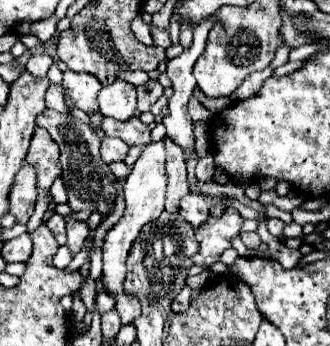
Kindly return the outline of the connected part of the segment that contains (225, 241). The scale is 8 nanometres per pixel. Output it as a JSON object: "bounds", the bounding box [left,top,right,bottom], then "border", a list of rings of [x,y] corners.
{"bounds":[191,208,243,268],"border":[[[227,208],[221,218],[209,218],[207,224],[195,232],[195,240],[199,242],[199,252],[191,258],[193,264],[209,268],[219,262],[221,254],[231,248],[231,238],[241,232],[243,218],[237,210]]]}

